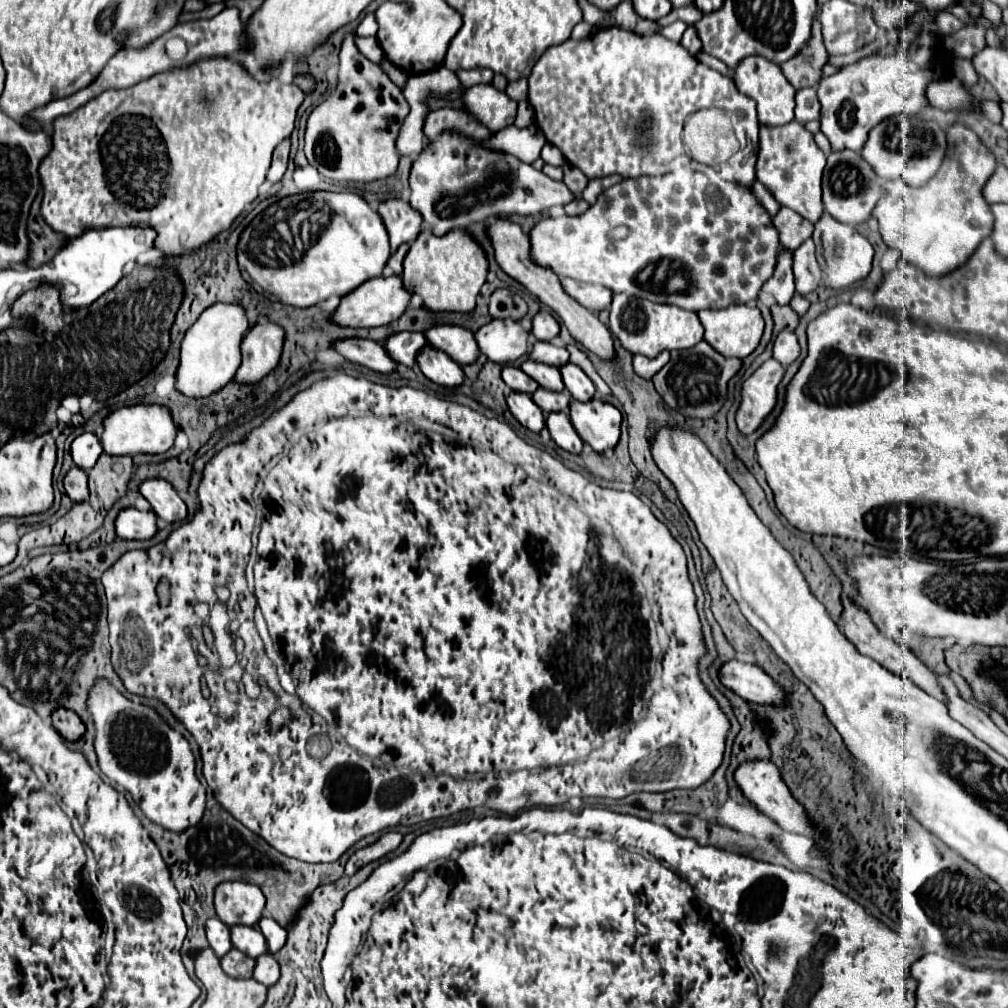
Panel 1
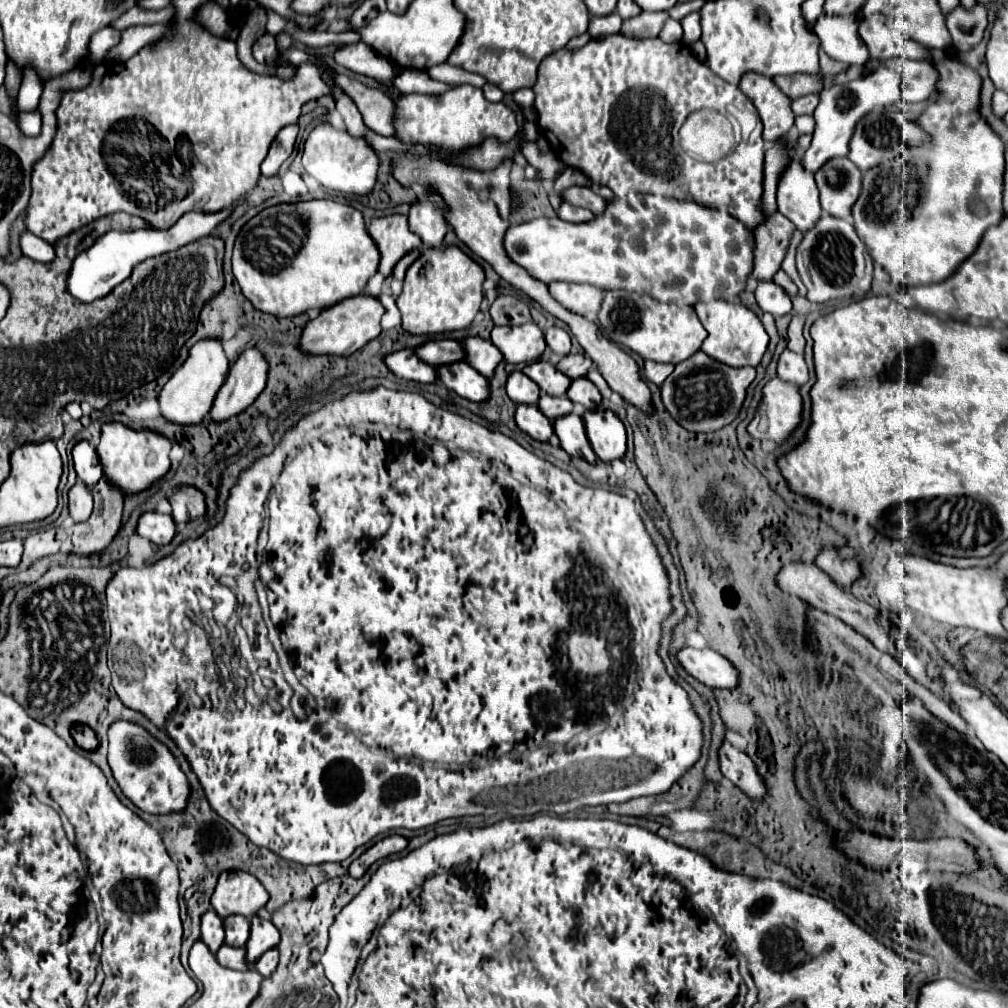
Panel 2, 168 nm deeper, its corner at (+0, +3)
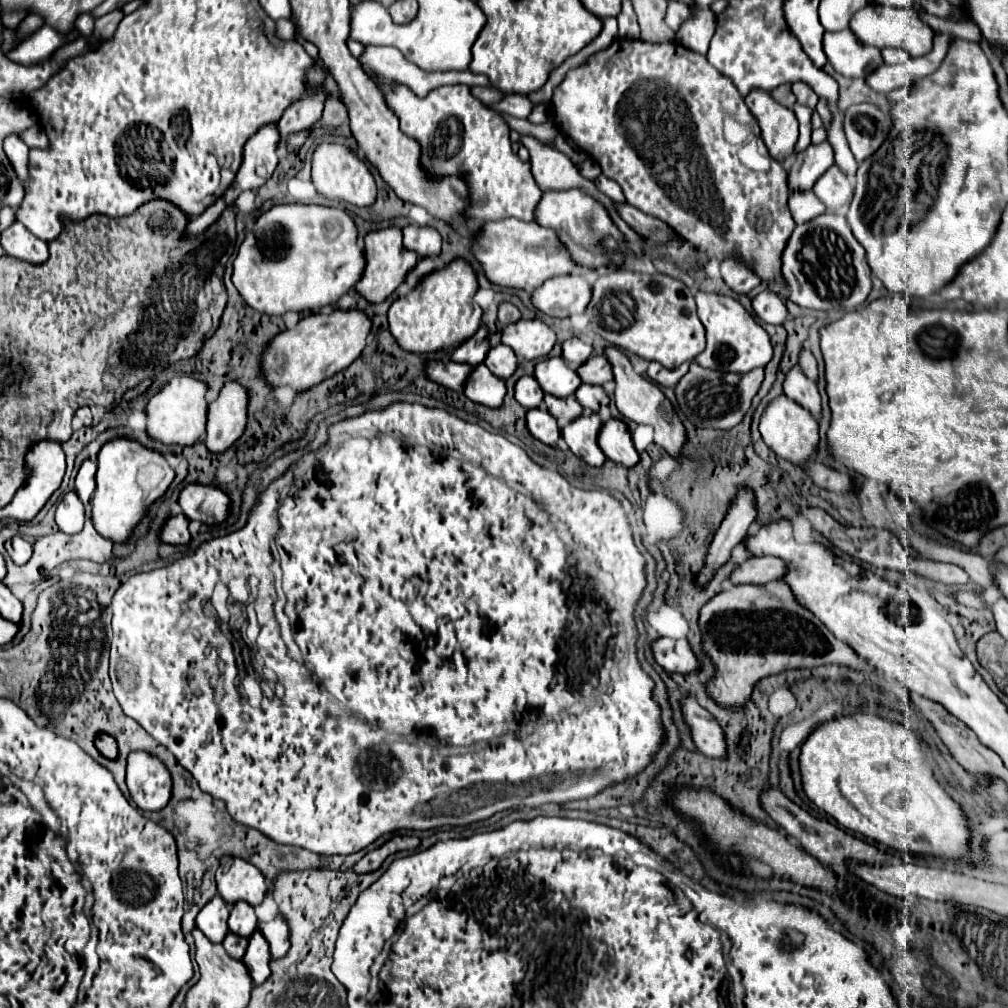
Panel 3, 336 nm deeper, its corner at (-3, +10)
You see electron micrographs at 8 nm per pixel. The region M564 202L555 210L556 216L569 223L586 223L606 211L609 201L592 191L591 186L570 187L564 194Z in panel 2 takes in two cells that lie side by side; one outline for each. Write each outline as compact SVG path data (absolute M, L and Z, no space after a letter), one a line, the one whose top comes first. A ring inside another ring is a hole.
M591 186L570 187L564 194L564 202L589 209L595 216L600 216L606 211L609 201L592 191Z
M568 202L560 204L560 208L555 210L556 216L562 221L569 223L586 223L595 219L594 213L584 207L577 207Z

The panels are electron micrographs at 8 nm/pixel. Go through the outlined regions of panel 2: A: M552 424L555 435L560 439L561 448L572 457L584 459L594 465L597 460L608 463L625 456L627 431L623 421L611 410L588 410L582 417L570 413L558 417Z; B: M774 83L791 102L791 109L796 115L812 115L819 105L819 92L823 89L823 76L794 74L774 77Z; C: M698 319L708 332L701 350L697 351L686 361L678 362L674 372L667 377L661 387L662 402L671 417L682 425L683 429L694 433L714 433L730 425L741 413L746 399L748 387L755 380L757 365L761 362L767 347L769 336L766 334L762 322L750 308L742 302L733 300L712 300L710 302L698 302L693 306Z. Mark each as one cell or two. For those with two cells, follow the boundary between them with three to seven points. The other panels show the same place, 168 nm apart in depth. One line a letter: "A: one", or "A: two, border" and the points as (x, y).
A: two, border (583, 416), (587, 440), (597, 459)
B: two, border (818, 94), (802, 94), (791, 102)
C: two, border (700, 350), (715, 360), (730, 366), (748, 365), (754, 368)

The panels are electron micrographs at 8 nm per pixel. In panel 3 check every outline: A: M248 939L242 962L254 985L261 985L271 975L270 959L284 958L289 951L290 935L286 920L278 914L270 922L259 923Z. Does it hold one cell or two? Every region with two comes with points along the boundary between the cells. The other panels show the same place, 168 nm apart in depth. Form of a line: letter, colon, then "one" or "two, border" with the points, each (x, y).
A: two, border (258, 926), (269, 946), (270, 958)

